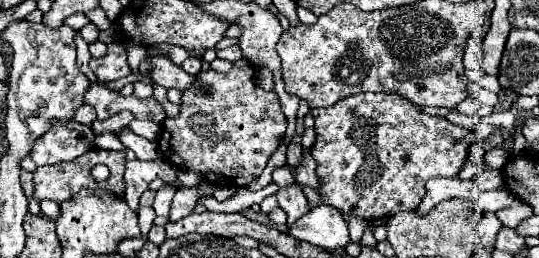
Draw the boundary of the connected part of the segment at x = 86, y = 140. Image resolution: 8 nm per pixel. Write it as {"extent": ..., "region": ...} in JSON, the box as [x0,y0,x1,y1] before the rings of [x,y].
{"extent":[31,121,95,165],"region":[[[71,121],[67,129],[51,129],[47,137],[41,137],[31,151],[31,159],[35,161],[35,165],[53,165],[73,161],[91,147],[95,147],[91,127]]]}

